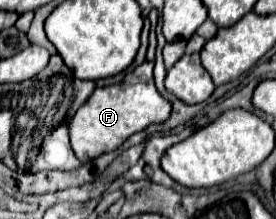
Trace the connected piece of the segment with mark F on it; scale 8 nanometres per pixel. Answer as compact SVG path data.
M154 45L148 49L146 61L138 65L132 73L128 73L122 83L96 89L92 97L76 111L68 129L70 129L70 145L78 161L86 163L90 159L96 159L102 153L114 151L130 135L144 131L152 123L164 123L168 119L172 107L170 101L164 99L154 87L152 67L154 67Z

